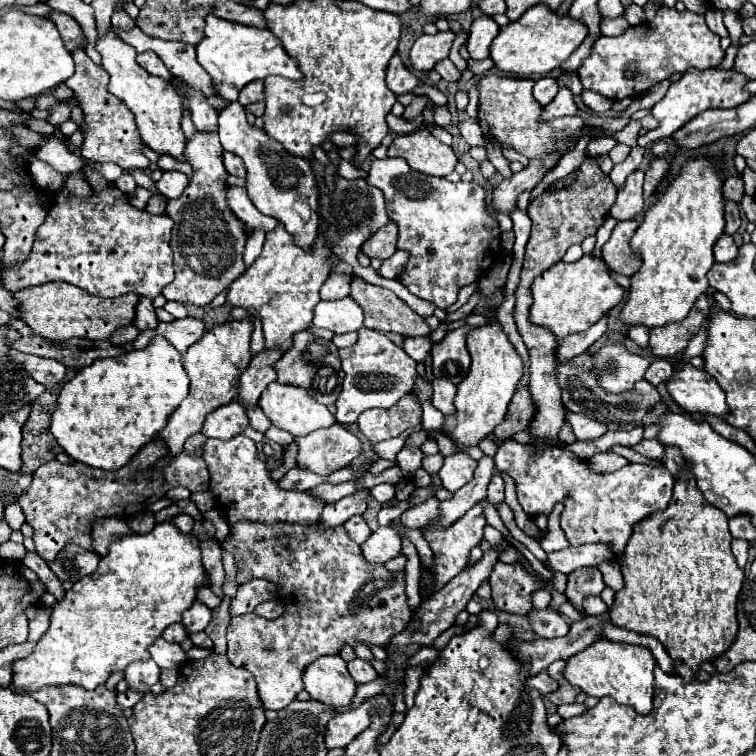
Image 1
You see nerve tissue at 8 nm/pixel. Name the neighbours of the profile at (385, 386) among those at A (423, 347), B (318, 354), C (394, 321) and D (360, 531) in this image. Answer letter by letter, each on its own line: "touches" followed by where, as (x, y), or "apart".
A: touches (409, 355)
B: touches (343, 377)
C: touches (375, 329)
D: apart

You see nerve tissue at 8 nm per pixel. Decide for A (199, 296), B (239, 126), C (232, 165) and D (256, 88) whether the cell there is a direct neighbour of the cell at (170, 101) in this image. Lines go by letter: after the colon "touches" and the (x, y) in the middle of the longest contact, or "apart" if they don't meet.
A: touches (183, 150)
B: apart
C: apart
D: apart

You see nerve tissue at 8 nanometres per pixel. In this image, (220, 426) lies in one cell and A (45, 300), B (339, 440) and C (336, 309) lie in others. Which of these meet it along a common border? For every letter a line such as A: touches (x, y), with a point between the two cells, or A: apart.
A: apart
B: apart
C: apart

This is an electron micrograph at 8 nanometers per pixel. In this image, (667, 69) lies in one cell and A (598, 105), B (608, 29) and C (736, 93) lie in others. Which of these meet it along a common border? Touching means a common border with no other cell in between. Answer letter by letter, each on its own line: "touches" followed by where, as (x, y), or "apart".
A: touches (599, 94)
B: touches (617, 35)
C: touches (700, 69)

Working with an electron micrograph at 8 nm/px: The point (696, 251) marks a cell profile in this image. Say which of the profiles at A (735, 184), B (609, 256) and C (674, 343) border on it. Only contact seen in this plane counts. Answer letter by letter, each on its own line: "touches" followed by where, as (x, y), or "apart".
A: touches (722, 190)
B: touches (634, 250)
C: touches (680, 320)

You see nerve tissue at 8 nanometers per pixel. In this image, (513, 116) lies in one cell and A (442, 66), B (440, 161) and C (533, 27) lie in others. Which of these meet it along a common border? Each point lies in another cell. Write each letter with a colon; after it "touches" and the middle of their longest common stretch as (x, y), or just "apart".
A: apart
B: apart
C: touches (514, 76)

